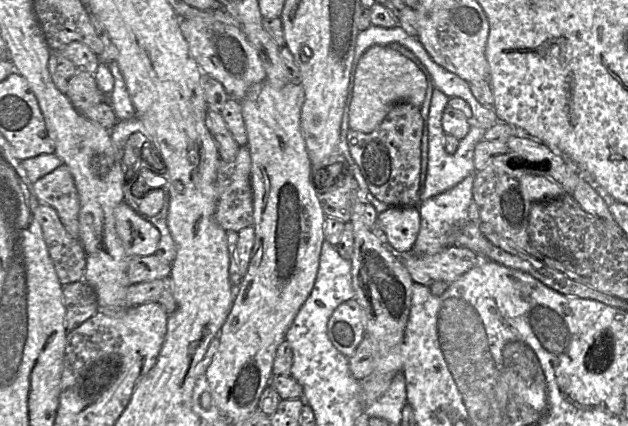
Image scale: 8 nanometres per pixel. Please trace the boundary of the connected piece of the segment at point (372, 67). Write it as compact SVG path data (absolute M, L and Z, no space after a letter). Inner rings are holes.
M371 46L354 66L351 98L348 104L349 127L354 131L371 133L398 103L409 103L420 109L426 91L426 75L414 62L389 46Z

